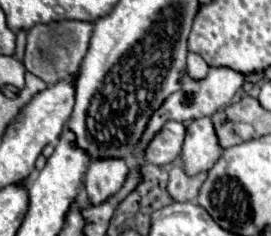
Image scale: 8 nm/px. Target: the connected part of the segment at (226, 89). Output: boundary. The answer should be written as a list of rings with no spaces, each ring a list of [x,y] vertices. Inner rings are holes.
[[[210,68],[208,74],[200,80],[194,80],[190,74],[184,74],[184,78],[180,78],[180,90],[176,94],[170,94],[160,110],[156,110],[156,114],[152,114],[152,118],[148,120],[148,126],[140,138],[140,150],[144,152],[148,142],[152,142],[152,138],[160,132],[160,128],[168,122],[168,120],[178,120],[178,122],[186,122],[186,120],[196,120],[202,116],[212,116],[216,110],[220,110],[222,106],[230,104],[230,100],[234,98],[234,94],[242,88],[244,84],[244,76],[232,68]]]

